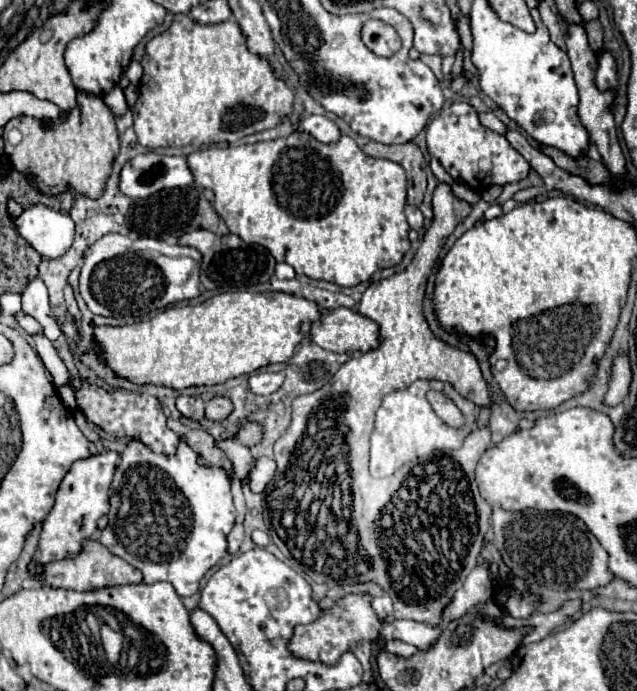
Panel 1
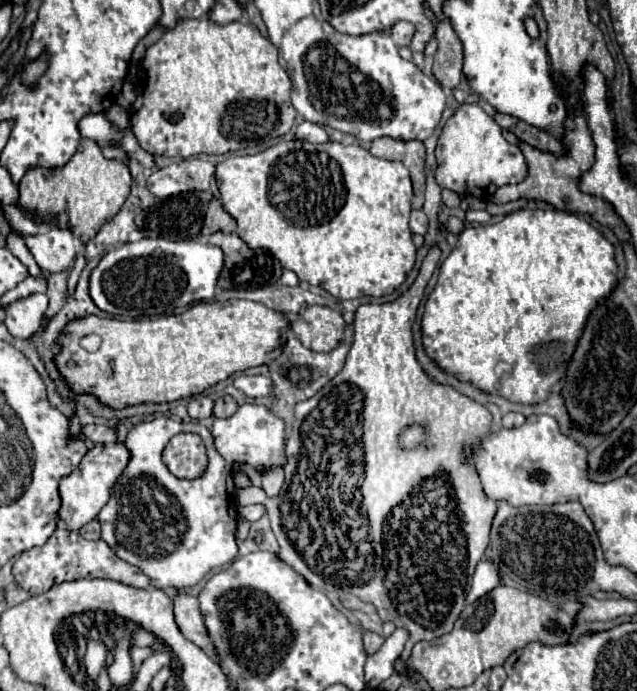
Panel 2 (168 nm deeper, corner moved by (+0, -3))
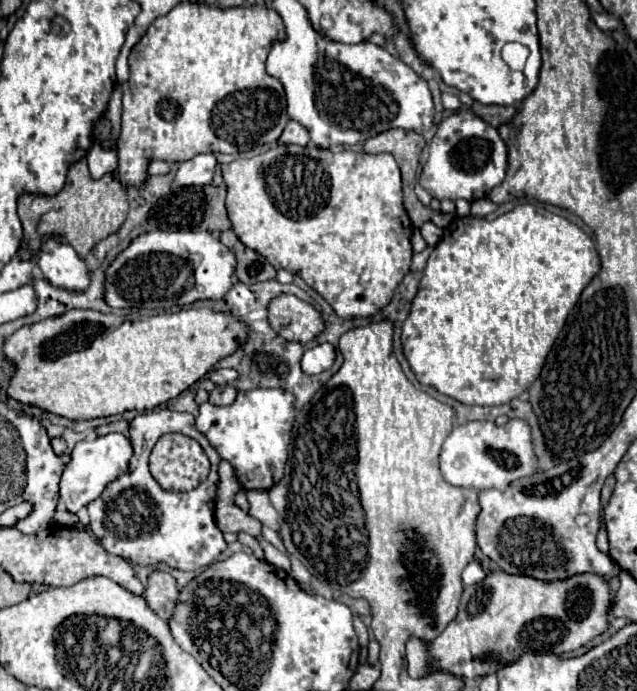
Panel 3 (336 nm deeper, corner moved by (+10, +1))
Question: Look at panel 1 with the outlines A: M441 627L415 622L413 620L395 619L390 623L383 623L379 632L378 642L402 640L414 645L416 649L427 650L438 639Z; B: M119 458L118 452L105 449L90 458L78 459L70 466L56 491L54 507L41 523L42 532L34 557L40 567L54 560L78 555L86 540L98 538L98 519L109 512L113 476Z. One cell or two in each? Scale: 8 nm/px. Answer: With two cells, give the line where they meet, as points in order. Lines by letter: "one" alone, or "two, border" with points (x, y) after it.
A: one
B: one

